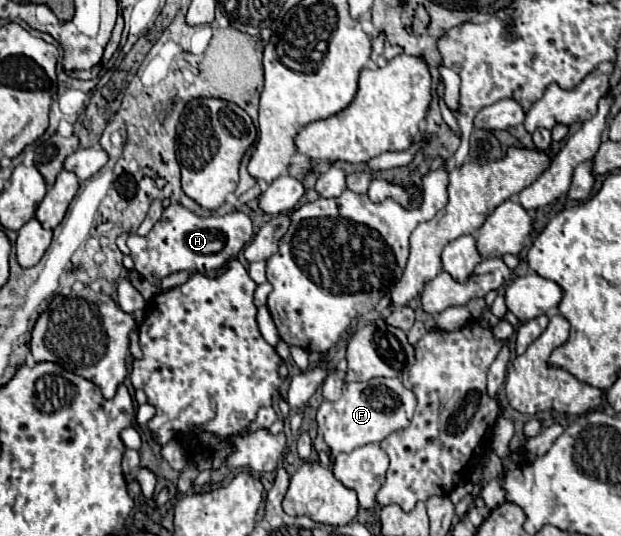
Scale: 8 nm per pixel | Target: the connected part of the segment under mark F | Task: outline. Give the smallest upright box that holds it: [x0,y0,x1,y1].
[317,379,417,451]

